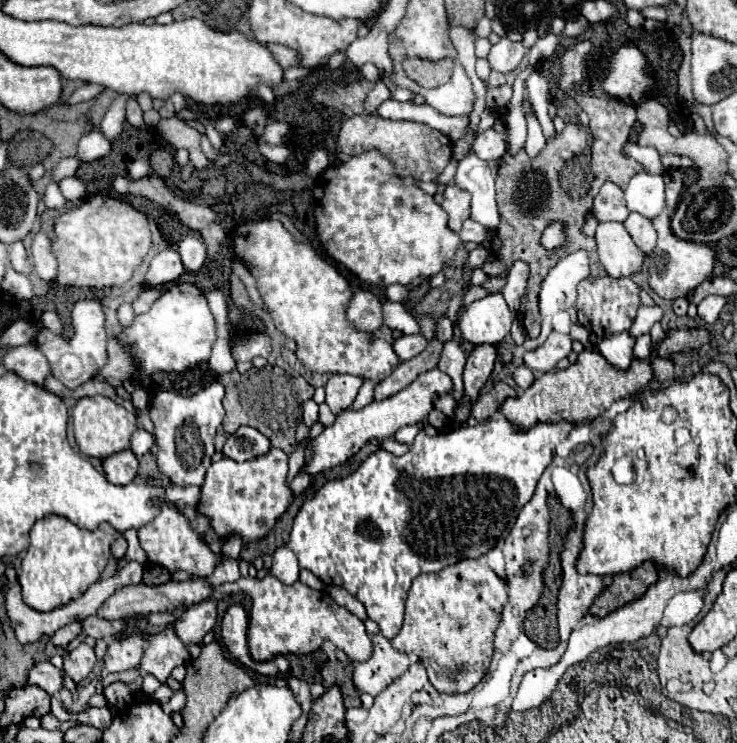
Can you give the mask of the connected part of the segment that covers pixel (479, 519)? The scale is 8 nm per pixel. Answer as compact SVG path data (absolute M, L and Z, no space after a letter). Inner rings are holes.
M496 416L496 418L490 418L486 422L480 422L476 426L460 426L456 430L448 430L448 432L440 432L438 436L426 436L424 432L418 432L416 440L412 442L410 450L404 454L404 456L394 456L386 450L378 450L374 452L372 456L368 456L366 462L360 464L360 468L356 472L352 472L350 476L342 478L342 480L332 480L332 482L326 482L316 494L312 500L306 500L304 506L300 508L300 512L296 514L294 518L294 528L290 532L290 542L288 542L288 548L296 554L298 562L300 562L300 568L306 568L310 570L314 576L318 576L326 586L340 586L344 590L348 590L354 598L358 598L366 610L368 610L368 618L374 620L382 634L390 640L392 636L396 636L402 628L402 622L404 622L404 602L406 602L406 596L408 596L408 590L410 590L410 584L412 580L420 574L420 572L440 572L442 568L450 566L450 564L456 564L464 558L478 558L482 554L486 554L498 540L504 540L510 532L510 528L514 526L516 522L516 516L518 512L530 502L530 498L534 496L534 490L536 490L536 484L542 476L542 472L546 470L546 466L552 462L554 458L554 452L556 452L556 446L560 442L564 442L570 432L576 428L574 422L566 422L566 420L558 420L558 422L536 422L534 426L530 426L528 430L518 430L508 418L504 416Z

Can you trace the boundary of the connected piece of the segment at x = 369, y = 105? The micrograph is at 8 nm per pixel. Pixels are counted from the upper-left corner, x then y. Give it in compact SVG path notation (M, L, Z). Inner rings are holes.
M380 80L380 82L376 82L374 84L374 88L370 90L370 94L368 94L368 98L366 98L366 102L364 102L364 108L366 108L366 112L374 112L384 100L388 100L390 98L390 92L388 92L388 88L386 88L386 84Z

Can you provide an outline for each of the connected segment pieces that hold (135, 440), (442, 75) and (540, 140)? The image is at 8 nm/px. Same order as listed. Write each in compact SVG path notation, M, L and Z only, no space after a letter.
M136 430L136 432L132 434L132 446L130 446L130 450L132 450L138 458L142 458L142 456L152 448L152 444L154 444L154 436L152 436L152 434L148 434L148 432L144 432L144 430Z
M418 58L406 60L406 74L424 88L442 86L442 82L450 80L452 64L428 64Z
M528 110L528 140L526 140L526 154L530 154L530 158L536 158L544 146L546 146L546 140L544 140L544 134L542 134L542 128L534 116L534 110Z

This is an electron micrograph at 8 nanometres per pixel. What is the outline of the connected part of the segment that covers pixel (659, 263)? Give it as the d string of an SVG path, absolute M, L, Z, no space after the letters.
M666 170L664 174L664 182L666 182L666 206L664 210L652 220L654 230L658 232L658 244L654 254L650 254L650 288L660 296L660 298L668 298L668 300L676 300L680 296L688 296L692 294L692 290L702 284L706 278L712 276L712 268L714 268L714 250L706 244L696 244L696 242L686 242L680 240L672 234L670 230L670 216L676 210L676 204L680 200L680 192L682 192L682 172L680 170Z

